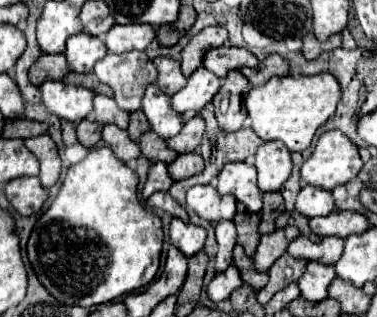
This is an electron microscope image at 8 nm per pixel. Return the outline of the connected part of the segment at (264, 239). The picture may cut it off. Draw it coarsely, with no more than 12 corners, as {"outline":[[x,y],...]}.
{"outline":[[285,230],[261,236],[253,256],[255,268],[267,272],[285,254]]}

